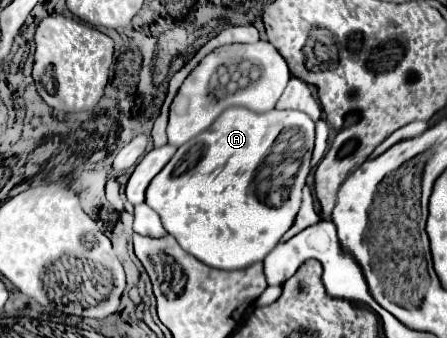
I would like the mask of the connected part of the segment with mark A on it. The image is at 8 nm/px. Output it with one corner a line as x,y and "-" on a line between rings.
229,107
205,133
199,133
199,137
181,145
149,183
145,203
161,217
165,231
205,265
217,269
245,269
263,261
293,225
293,217
301,205
301,189
309,175
313,147
307,143
307,167
299,167
289,199
281,201
279,207
269,207
259,201
253,181
253,171
257,171
269,155
281,133
281,125
285,129
281,119
285,119
285,115
277,109
255,113
247,107

